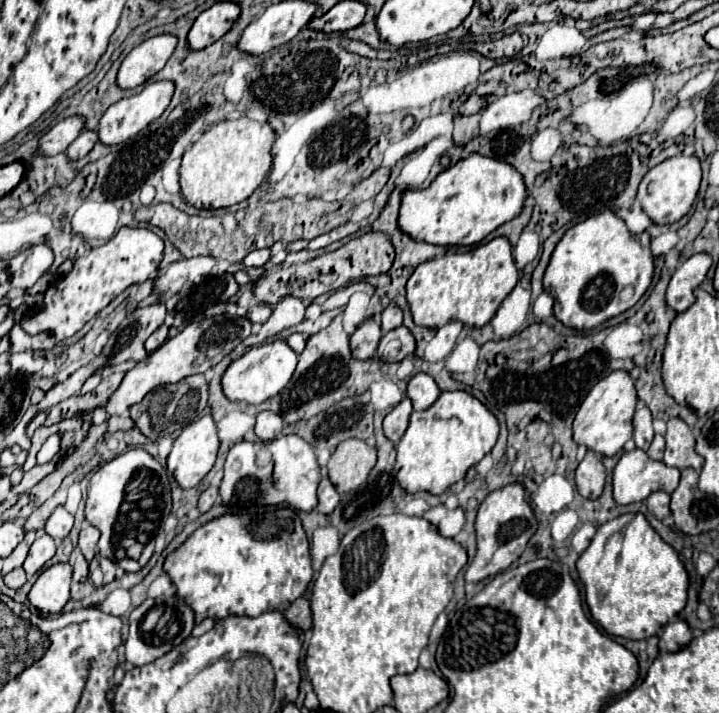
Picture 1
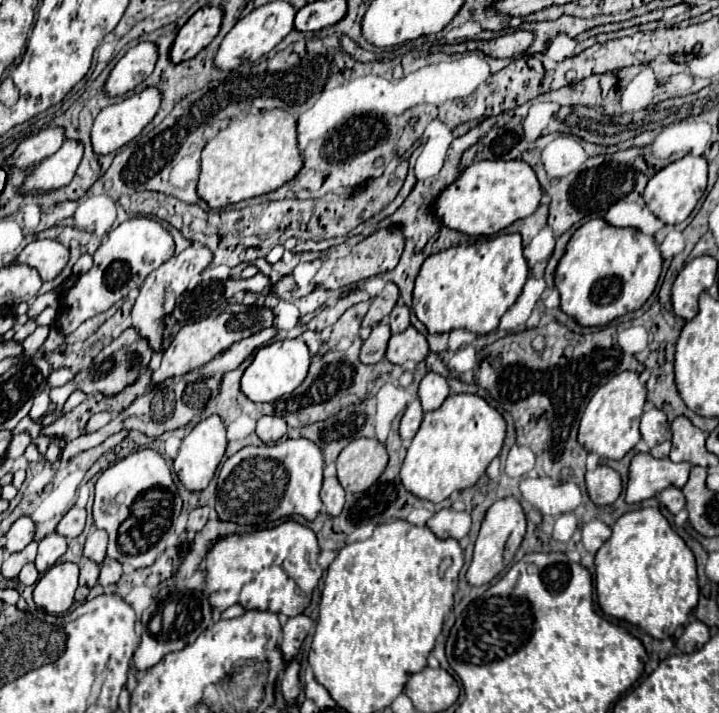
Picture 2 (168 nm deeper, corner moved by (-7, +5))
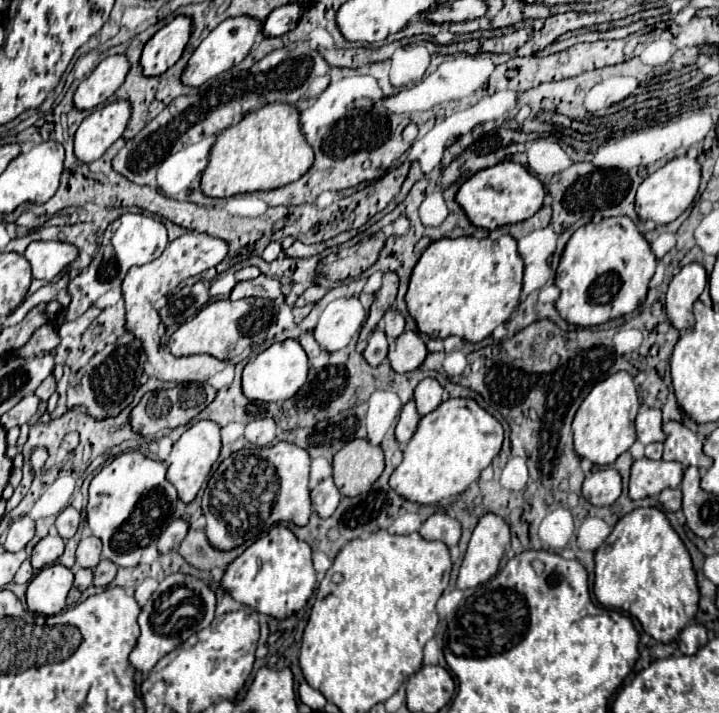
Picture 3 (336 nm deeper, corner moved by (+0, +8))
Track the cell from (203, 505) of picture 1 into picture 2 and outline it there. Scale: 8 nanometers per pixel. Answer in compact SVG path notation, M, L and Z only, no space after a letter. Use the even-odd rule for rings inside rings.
M198 507L190 511L186 531L200 531L206 525L206 521L208 521L208 507Z

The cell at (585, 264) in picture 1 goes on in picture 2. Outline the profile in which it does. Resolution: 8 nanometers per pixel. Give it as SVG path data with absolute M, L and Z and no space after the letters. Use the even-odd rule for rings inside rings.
M592 219L582 225L570 239L564 257L556 267L556 289L560 293L560 309L574 317L582 327L606 327L610 321L640 309L654 293L662 271L662 255L652 235L644 235L632 227L612 227L604 219Z

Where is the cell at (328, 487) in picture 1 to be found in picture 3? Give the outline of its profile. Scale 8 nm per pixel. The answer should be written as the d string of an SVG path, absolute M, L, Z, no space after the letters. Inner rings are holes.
M325 478L323 482L319 482L313 490L311 490L311 500L313 500L313 508L321 518L329 518L335 508L341 502L341 494L333 482L333 478Z

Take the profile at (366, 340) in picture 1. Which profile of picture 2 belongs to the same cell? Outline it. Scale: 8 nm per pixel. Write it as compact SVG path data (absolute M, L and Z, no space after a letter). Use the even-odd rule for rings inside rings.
M378 323L374 325L370 337L364 341L362 351L360 351L360 361L362 363L378 363L384 359L386 347L388 347L388 339L390 339L390 327L386 323Z

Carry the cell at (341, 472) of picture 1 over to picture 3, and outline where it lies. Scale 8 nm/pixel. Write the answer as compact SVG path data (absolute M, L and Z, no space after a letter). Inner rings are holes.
M355 438L335 454L333 480L335 480L335 486L339 488L341 496L359 496L373 486L373 482L381 476L383 468L385 468L385 462L383 462L381 446L371 446L367 440Z

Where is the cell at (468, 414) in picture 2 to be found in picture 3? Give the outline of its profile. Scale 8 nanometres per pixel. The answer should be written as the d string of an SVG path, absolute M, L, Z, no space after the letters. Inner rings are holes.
M449 398L425 414L409 440L403 462L391 474L389 486L403 498L419 504L437 504L443 498L461 494L475 482L485 466L499 454L503 426L471 398Z

